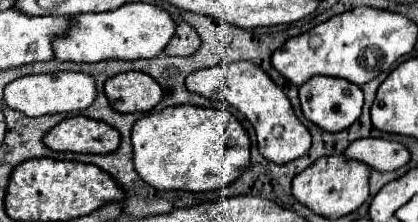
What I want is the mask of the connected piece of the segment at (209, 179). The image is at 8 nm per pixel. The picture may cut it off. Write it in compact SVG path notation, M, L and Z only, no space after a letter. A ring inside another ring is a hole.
M174 106L140 118L132 128L134 166L140 178L158 190L208 192L234 182L250 164L250 138L236 116L220 108Z

